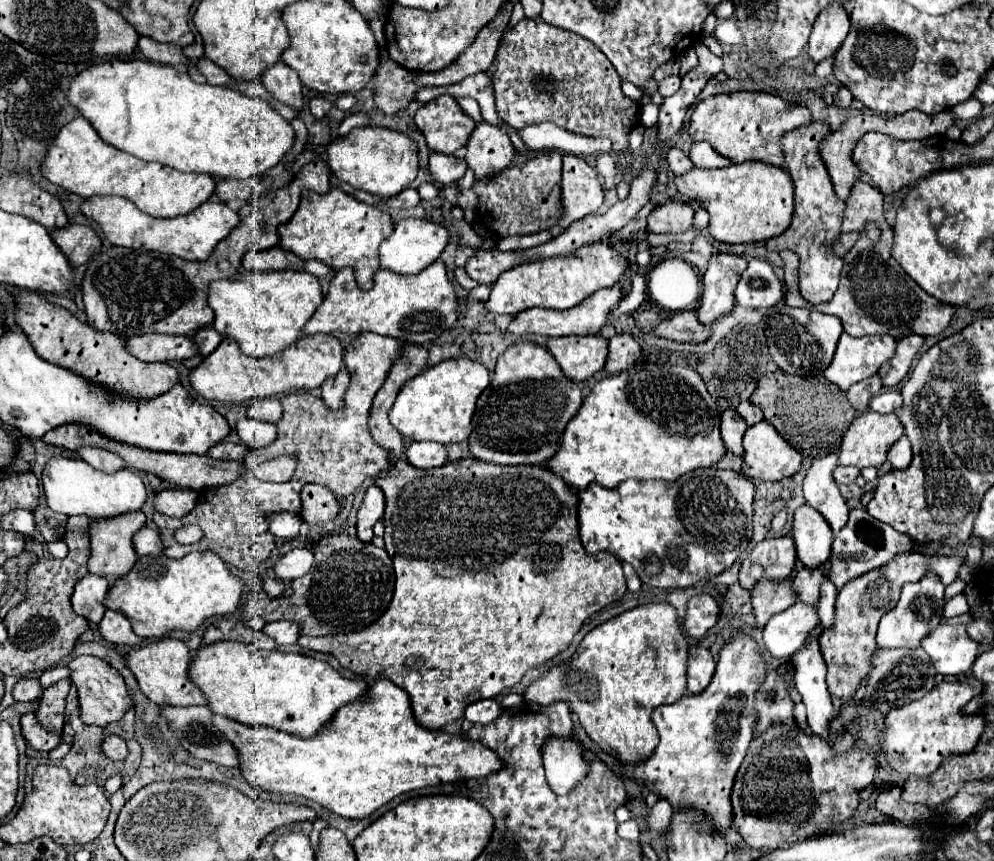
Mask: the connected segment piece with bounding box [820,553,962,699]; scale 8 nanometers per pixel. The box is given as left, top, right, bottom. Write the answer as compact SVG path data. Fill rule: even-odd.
M908 553L898 555L892 563L886 563L880 569L872 569L866 575L860 575L860 579L852 579L852 583L846 583L836 601L836 623L820 635L820 647L824 661L828 665L828 691L832 697L848 699L856 693L858 683L864 675L870 671L870 659L876 645L876 629L882 619L892 607L896 607L896 599L900 597L900 589L904 583L920 581L926 571L934 571L946 585L954 583L958 579L958 569L962 561L958 561L954 555L942 555L942 557L926 557L922 553Z

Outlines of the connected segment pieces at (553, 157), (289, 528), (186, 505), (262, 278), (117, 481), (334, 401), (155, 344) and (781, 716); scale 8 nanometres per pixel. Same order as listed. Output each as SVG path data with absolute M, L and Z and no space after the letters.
M552 151L546 155L536 155L524 165L516 163L500 175L490 177L488 181L474 183L474 191L480 199L478 221L500 239L510 235L528 235L552 229L562 215L560 155Z
M278 513L272 515L270 533L280 539L294 539L300 531L300 517L294 513Z
M164 489L154 497L154 509L170 517L184 517L196 505L196 491L192 489Z
M248 271L238 279L210 285L208 305L214 309L214 329L240 343L250 357L268 357L302 337L302 327L324 299L318 279L304 271Z
M52 457L42 471L42 485L48 507L60 515L86 515L90 519L106 519L122 513L138 511L146 501L146 487L138 473L120 469L116 473L96 471L82 459Z
M340 369L340 375L334 375L332 379L328 379L328 383L324 383L322 399L326 401L328 407L342 409L342 405L344 405L342 397L348 389L348 383L350 383L350 373L346 369Z
M134 335L126 341L128 351L140 361L182 361L196 355L196 345L184 335Z
M778 669L768 671L768 677L760 691L756 693L756 711L758 711L758 725L754 729L754 735L764 733L772 723L786 723L788 727L794 725L794 703L788 697L786 681L780 677Z

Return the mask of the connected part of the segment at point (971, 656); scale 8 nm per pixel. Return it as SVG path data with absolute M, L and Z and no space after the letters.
M938 625L924 641L922 649L932 657L942 675L962 675L972 669L978 657L978 643L968 637L964 625Z

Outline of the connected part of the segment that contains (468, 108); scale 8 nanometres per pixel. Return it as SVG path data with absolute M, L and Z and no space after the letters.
M460 97L460 99L456 99L456 101L458 101L458 105L462 107L462 111L474 119L474 123L480 123L480 121L482 121L480 107L478 107L478 103L476 103L474 99L470 99L470 97Z

